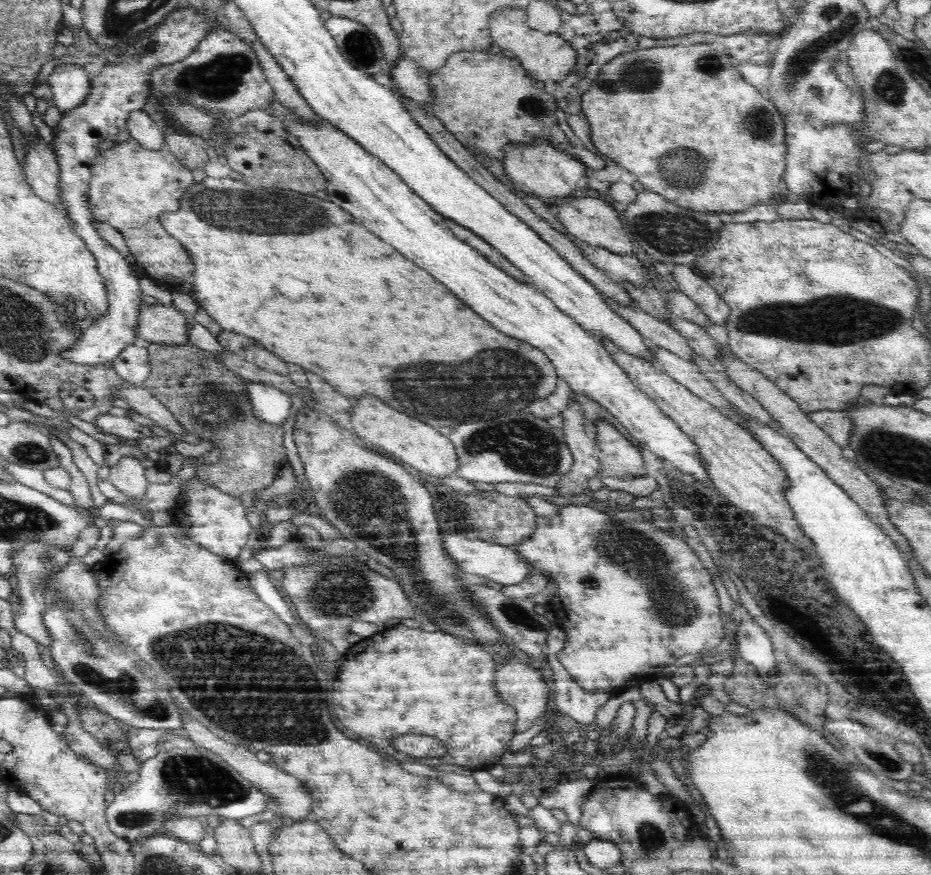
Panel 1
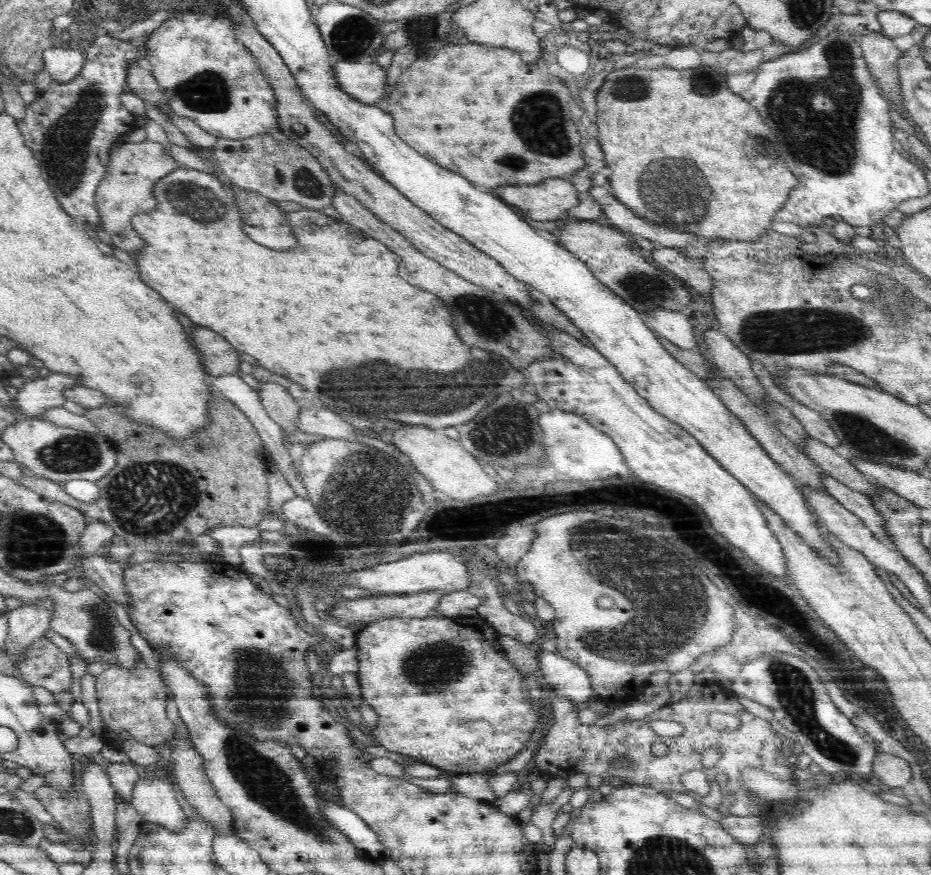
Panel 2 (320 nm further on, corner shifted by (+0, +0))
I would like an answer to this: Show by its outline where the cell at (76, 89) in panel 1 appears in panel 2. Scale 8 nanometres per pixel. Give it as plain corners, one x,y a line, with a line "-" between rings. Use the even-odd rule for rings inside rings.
66,46
47,49
43,54
45,71
54,81
64,84
78,76
85,64
85,53

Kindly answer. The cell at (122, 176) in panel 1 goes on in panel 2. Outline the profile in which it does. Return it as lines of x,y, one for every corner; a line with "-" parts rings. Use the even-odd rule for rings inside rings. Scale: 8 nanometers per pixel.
145,140
139,143
125,143
111,150
104,179
96,190
95,201
100,213
105,232
110,236
113,247
118,247
128,253
143,249
144,240
131,225
132,217
138,213
147,213
157,208
154,197
156,182
171,174
182,164
176,162
166,152
166,145

